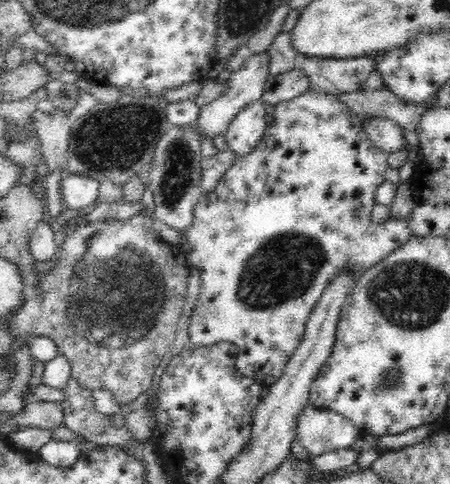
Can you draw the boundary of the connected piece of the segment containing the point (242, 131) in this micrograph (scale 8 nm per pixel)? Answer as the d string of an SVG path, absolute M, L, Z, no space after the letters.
M262 100L254 101L232 120L225 134L226 148L235 159L247 157L259 145L267 128L266 104Z

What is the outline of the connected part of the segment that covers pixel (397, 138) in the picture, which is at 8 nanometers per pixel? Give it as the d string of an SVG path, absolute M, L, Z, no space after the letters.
M376 116L364 119L362 127L369 139L387 155L390 152L404 149L402 127L396 121Z

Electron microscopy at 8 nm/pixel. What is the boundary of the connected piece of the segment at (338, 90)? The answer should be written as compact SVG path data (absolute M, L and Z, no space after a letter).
M362 56L354 59L305 57L301 70L311 80L313 88L333 95L361 91L374 66L374 59Z

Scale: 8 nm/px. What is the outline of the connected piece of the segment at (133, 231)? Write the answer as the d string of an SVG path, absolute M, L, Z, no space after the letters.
M142 213L133 215L127 220L104 219L102 222L90 222L90 224L80 224L80 226L64 226L66 238L64 244L59 248L58 264L46 274L44 284L40 289L22 306L11 318L11 328L17 336L22 338L32 335L47 336L51 338L62 354L71 365L71 378L81 382L82 386L90 390L104 389L113 393L117 406L127 407L134 402L140 394L147 392L154 382L156 369L162 364L164 354L169 353L169 349L176 342L176 326L180 322L180 314L184 314L184 302L188 290L188 277L190 275L189 263L183 250L178 246L166 244L161 240L152 228L151 219L144 217Z

